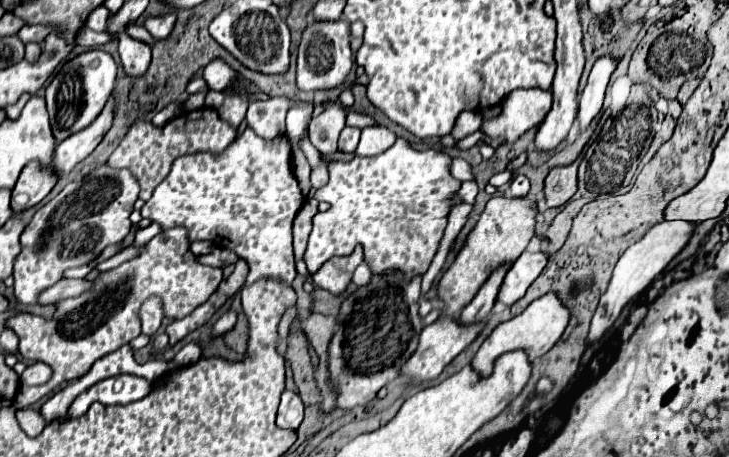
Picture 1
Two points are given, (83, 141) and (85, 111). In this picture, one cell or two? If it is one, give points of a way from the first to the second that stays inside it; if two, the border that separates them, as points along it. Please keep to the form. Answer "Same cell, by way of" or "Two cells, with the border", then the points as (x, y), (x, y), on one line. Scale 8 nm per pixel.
Two cells, with the border (56, 144), (61, 143), (67, 137), (91, 125), (105, 108), (109, 97), (114, 94)

